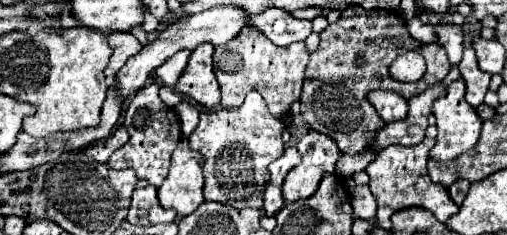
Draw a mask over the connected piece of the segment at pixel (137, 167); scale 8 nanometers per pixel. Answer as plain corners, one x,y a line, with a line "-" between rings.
150,83
142,89
138,89
136,95
128,101
128,107
124,113
124,125
128,127
130,141
122,149
112,153
108,165
112,169
132,169
138,175
138,179
146,179
150,185
160,187
168,175
170,157
172,157
172,151
176,149
178,141
182,139
182,131
180,131
180,123
178,123
174,109
170,109
158,97
156,83

